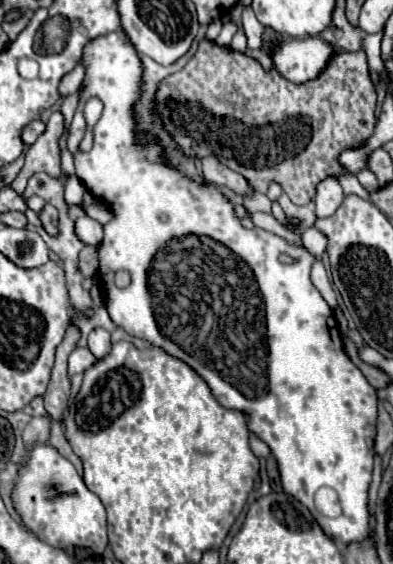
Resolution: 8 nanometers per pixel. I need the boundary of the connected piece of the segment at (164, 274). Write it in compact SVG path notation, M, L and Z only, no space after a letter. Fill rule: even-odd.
M115 31L103 37L97 37L93 41L87 43L85 47L85 55L83 55L83 63L87 65L87 73L85 73L85 89L79 101L79 107L75 111L75 117L71 121L69 127L69 139L67 139L67 147L73 153L75 159L75 175L81 179L81 183L99 199L103 199L111 213L115 215L115 219L111 223L105 225L105 237L99 245L99 281L103 283L103 293L105 293L105 307L111 315L111 319L123 327L129 335L133 337L141 337L145 341L149 341L151 345L157 345L161 349L165 349L169 355L185 361L189 367L193 367L211 387L215 399L227 407L227 409L239 409L247 415L247 423L249 423L249 431L255 433L259 439L263 439L269 447L271 453L277 459L279 465L279 475L281 475L281 485L283 491L291 497L295 497L299 503L303 503L313 517L317 519L317 523L321 525L323 533L327 537L331 537L333 541L341 543L343 547L347 547L349 543L363 543L365 539L369 539L371 535L371 523L369 523L369 485L371 485L371 473L373 473L373 459L375 459L375 423L377 423L377 395L375 389L369 385L369 381L363 377L363 373L351 363L351 359L345 355L343 351L343 339L341 339L341 331L339 327L335 329L335 315L329 309L329 305L325 303L325 299L321 297L321 293L313 287L311 279L309 279L309 269L313 265L313 257L305 251L305 249L297 249L293 245L289 245L285 239L257 229L253 227L251 231L245 229L241 225L241 221L233 215L233 207L231 203L217 191L217 187L209 187L209 185L199 185L193 181L187 181L181 173L175 173L173 169L169 169L161 159L159 159L159 147L151 145L151 147L137 147L133 145L133 113L131 107L139 95L139 83L141 83L141 61L137 57L137 51L133 49L133 45L129 43L129 39L125 39L123 31ZM97 97L103 101L103 115L101 119L93 125L93 147L89 151L81 151L79 143L83 141L83 135L87 131L87 121L83 115L83 107L87 103L87 99ZM161 215L167 217L167 221L161 221ZM287 253L289 257L295 259L295 263L281 263L277 255ZM119 269L127 269L131 273L131 283L125 289L117 289L115 287L115 273ZM319 487L333 487L339 493L339 501L343 507L343 513L335 519L327 519L323 515L319 515L313 507L313 495Z

